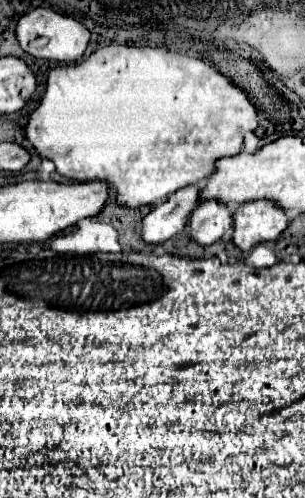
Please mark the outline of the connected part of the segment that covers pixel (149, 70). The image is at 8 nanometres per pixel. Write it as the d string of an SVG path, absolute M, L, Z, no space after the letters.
M108 45L98 51L94 51L86 61L78 65L62 65L48 73L46 91L42 95L40 105L30 115L30 121L26 125L26 137L34 145L34 149L44 159L52 159L56 163L56 171L64 177L76 179L76 181L106 181L108 185L118 189L118 205L124 207L140 207L140 205L156 205L160 199L172 195L180 187L200 183L206 177L214 173L216 161L222 157L238 155L244 143L244 135L248 131L256 131L258 127L258 113L254 105L248 101L242 89L238 89L230 79L226 79L222 73L218 73L214 67L204 63L202 59L194 59L188 55L180 55L174 51L158 49L158 47L124 47L124 45Z

